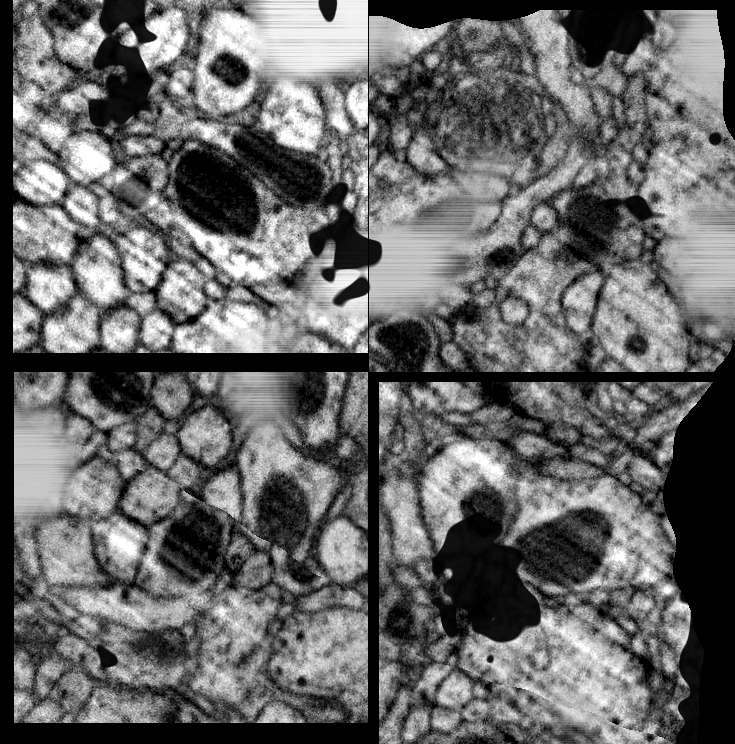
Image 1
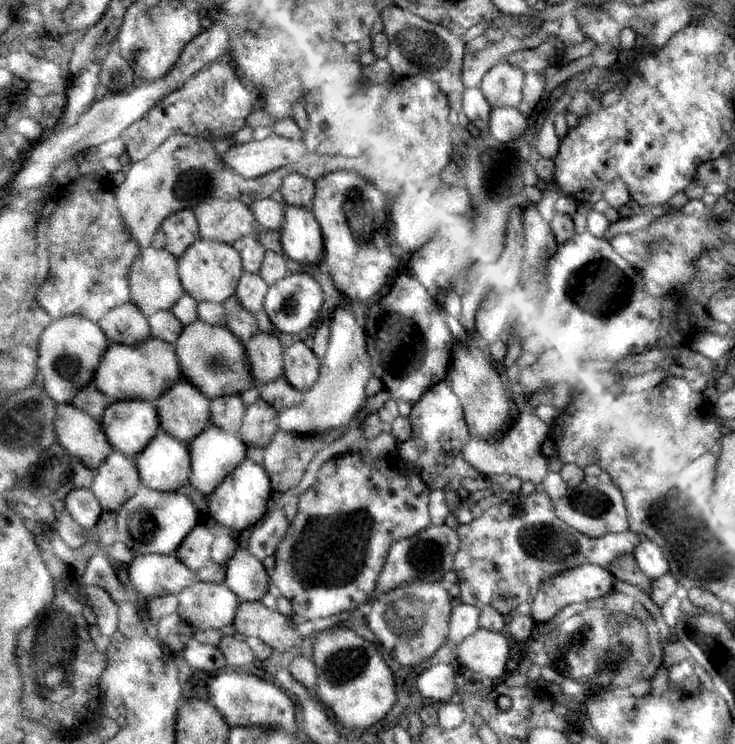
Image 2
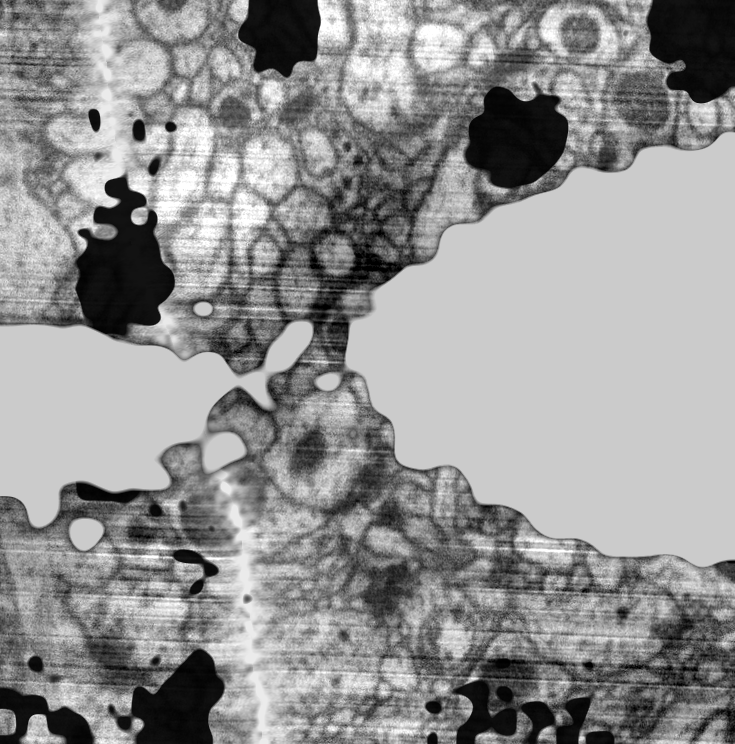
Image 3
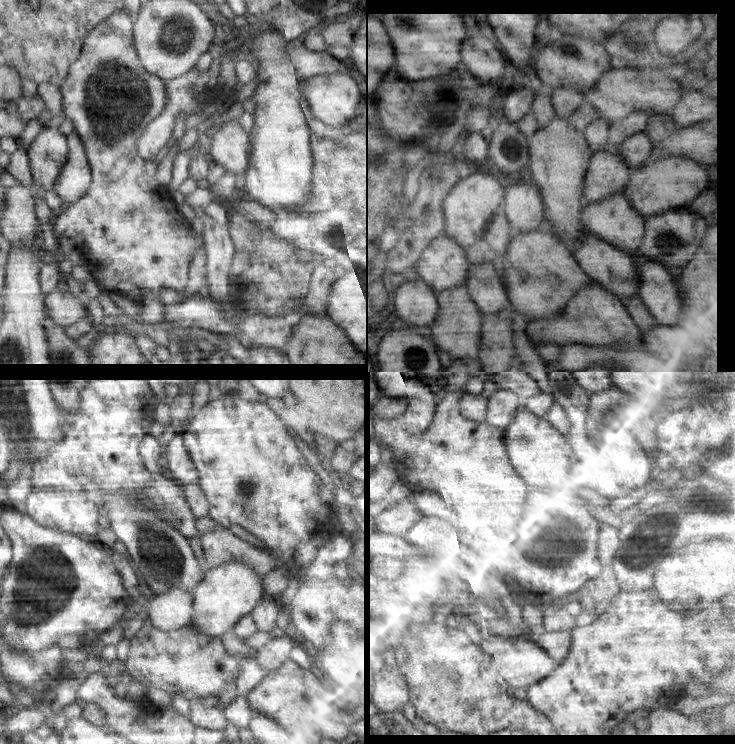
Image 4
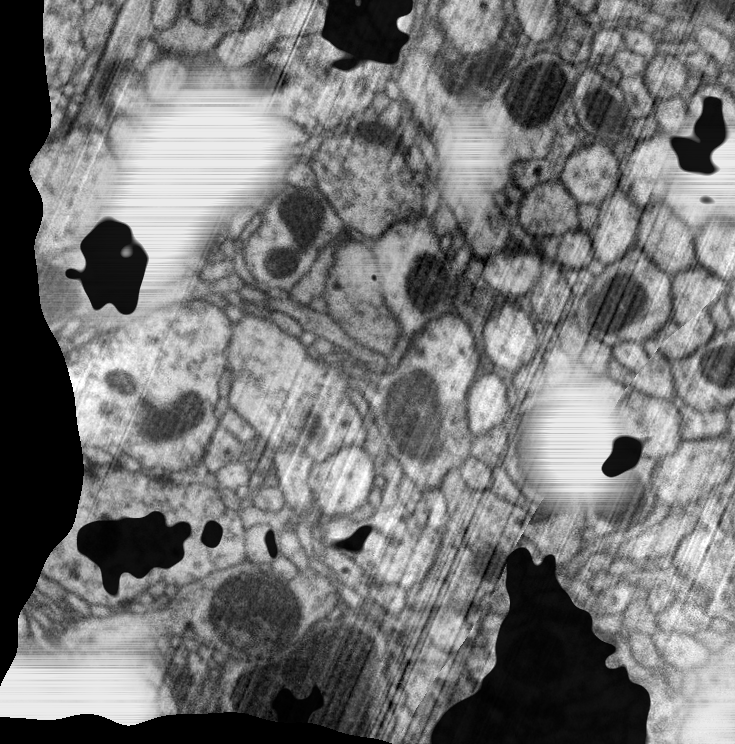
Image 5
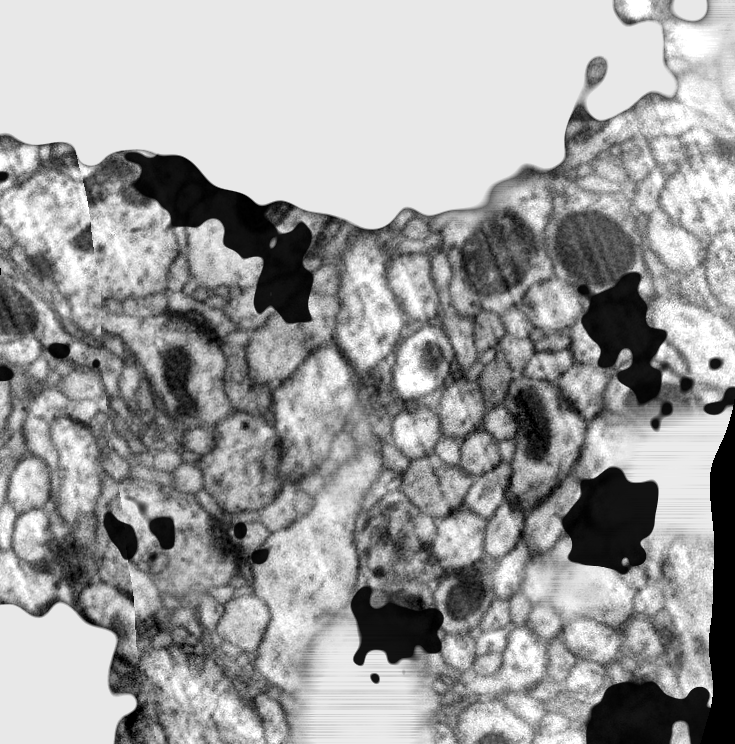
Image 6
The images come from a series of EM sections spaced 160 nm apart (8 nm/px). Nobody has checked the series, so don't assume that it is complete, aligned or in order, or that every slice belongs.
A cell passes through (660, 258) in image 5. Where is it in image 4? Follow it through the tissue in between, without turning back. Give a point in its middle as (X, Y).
(558, 156)

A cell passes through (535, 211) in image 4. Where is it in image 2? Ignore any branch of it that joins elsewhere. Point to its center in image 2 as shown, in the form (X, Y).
(228, 411)

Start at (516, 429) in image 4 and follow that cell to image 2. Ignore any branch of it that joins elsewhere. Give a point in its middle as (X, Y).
(211, 271)

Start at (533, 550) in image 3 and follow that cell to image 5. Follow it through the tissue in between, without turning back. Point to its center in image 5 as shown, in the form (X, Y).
(344, 480)

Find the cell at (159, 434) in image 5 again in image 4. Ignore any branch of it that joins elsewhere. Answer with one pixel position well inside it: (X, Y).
(98, 455)

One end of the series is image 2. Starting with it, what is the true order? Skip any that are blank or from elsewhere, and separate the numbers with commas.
2, 1, 5, 6, 3, 4

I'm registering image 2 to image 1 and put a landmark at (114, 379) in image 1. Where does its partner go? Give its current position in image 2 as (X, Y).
(204, 383)

